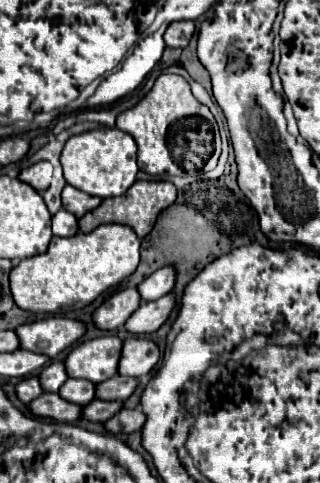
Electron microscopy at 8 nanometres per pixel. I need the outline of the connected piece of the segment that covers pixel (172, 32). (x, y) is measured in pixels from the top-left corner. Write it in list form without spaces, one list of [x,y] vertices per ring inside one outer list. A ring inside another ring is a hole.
[[[178,20],[166,28],[164,42],[170,48],[186,48],[192,34],[194,34],[194,22],[192,20]]]

